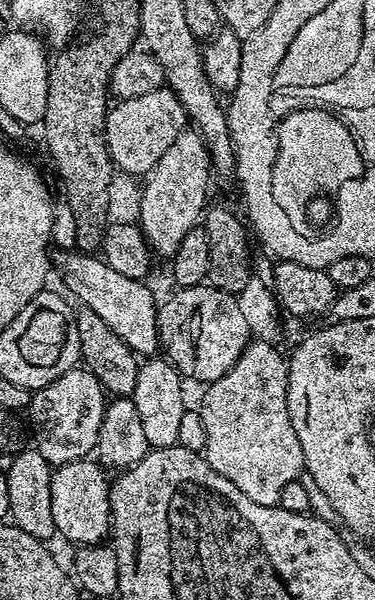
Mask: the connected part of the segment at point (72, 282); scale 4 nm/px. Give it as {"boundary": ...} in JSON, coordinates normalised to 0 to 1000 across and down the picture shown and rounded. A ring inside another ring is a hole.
{"boundary":[[[200,415],[184,418],[184,425],[160,432],[160,458],[171,463],[173,478],[168,483],[205,507],[251,515],[251,522],[261,522],[261,528],[272,528],[272,535],[283,535],[283,542],[293,542],[293,548],[304,548],[304,555],[315,555],[315,562],[325,562],[325,568],[336,568],[336,575],[365,593],[413,593],[427,578],[416,540],[421,498],[405,493],[392,470],[349,465],[293,448],[293,442],[253,423]]]}

